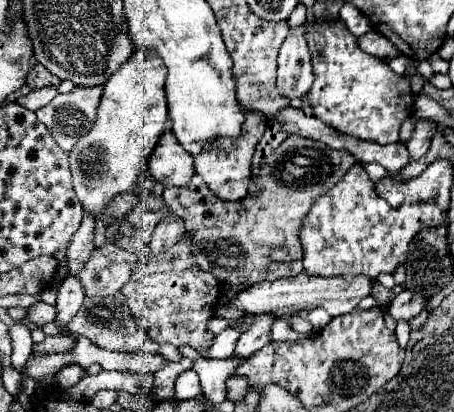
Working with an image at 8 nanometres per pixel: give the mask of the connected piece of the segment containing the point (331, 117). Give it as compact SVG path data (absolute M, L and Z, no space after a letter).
M342 20L334 24L316 22L316 30L308 32L306 38L314 66L314 84L306 98L314 116L348 136L378 144L398 142L400 126L412 114L414 104L410 80L394 74L388 62L362 52L358 38L348 32Z

